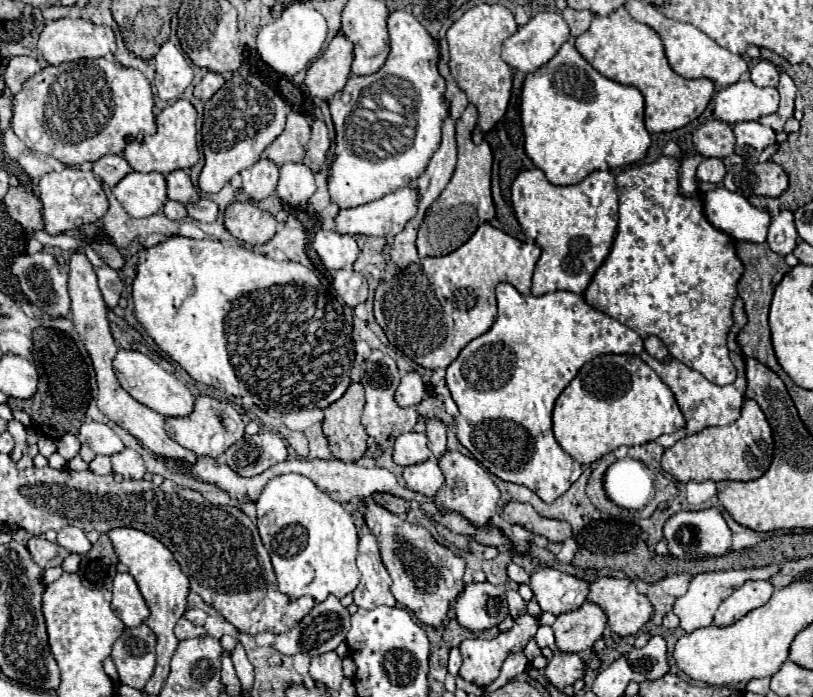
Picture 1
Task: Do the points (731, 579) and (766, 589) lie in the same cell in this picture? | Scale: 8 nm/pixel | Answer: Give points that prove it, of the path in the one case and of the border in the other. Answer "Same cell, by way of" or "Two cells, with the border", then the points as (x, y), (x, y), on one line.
Two cells, with the border (713, 625), (716, 610), (728, 596), (731, 596), (736, 591), (736, 588), (740, 588), (740, 586), (749, 581), (768, 581)

